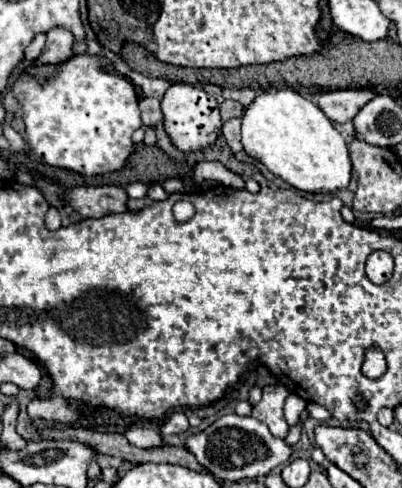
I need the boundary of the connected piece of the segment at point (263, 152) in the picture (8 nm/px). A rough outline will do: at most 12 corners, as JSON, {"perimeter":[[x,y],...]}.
{"perimeter":[[290,88],[242,116],[248,156],[306,194],[346,190],[348,144]]}

